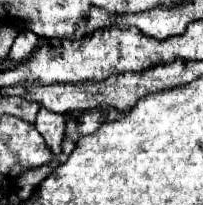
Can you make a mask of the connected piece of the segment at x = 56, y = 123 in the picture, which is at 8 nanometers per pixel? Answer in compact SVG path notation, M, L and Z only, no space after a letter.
M40 108L34 126L42 134L42 138L46 138L46 144L54 150L54 154L60 154L60 144L64 138L64 116Z

